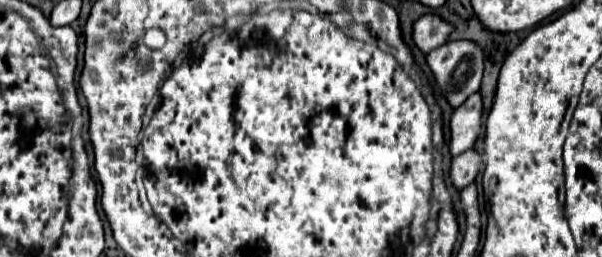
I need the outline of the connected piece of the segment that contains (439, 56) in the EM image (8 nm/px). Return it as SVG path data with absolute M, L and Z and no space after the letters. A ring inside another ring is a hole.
M468 40L448 42L448 44L432 50L426 56L426 64L430 66L430 70L434 74L440 94L446 98L446 102L452 108L458 108L460 104L464 104L464 100L468 96L472 96L474 92L478 92L478 88L480 88L480 80L482 80L482 72L484 72L484 56L482 56L482 50L478 48L478 44L474 44L474 42L468 42Z

